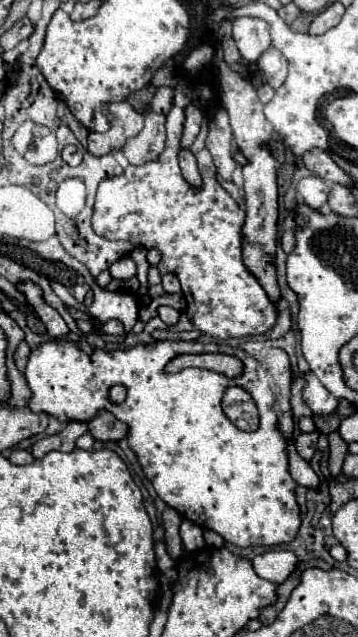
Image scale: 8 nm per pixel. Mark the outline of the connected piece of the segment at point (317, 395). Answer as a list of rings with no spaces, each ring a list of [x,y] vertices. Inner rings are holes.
[[[306,372],[304,380],[306,380],[306,386],[302,388],[302,398],[308,404],[308,408],[312,410],[312,414],[314,416],[316,414],[322,414],[322,416],[332,414],[336,410],[336,406],[338,406],[338,398],[334,398],[322,386],[322,382],[316,378],[314,372]]]

